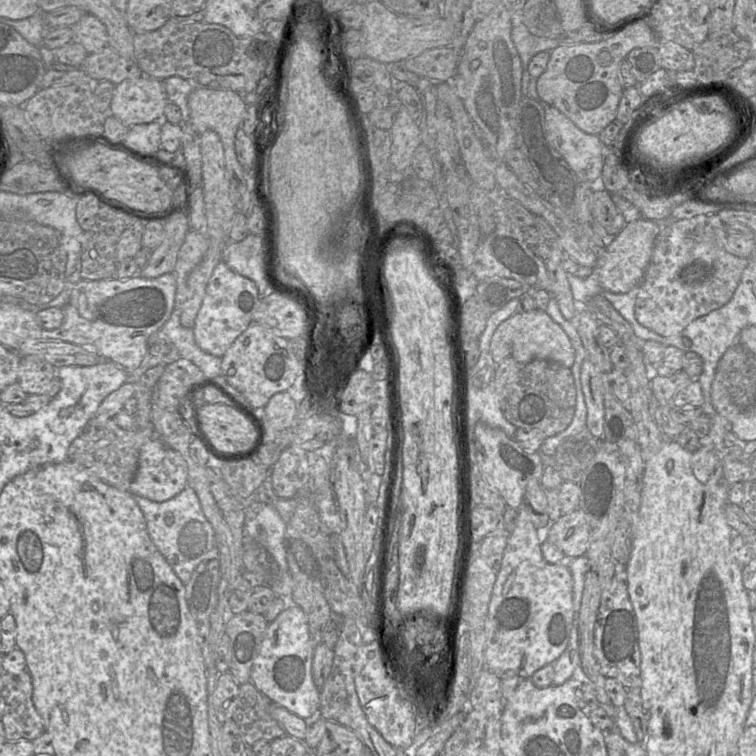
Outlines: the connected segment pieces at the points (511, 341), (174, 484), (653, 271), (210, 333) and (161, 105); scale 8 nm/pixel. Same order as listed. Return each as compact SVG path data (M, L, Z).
M539 309L517 312L503 321L491 338L490 351L495 364L501 363L506 358L513 358L518 362L539 359L552 361L570 369L575 359L571 341L563 328L545 311Z
M155 436L140 449L136 473L130 483L129 492L155 502L163 502L176 496L187 486L187 477L188 469L182 456Z
M717 214L699 215L689 219L670 219L661 224L650 263L640 283L635 301L635 316L645 328L664 337L681 333L694 320L727 304L732 298L749 264L749 259L739 258L727 250L725 224Z
M220 261L209 279L193 326L194 339L199 348L222 357L235 339L251 324L260 299L258 288L252 280L235 273L225 262Z
M142 75L115 85L109 113L124 125L162 121L168 97L162 80Z

